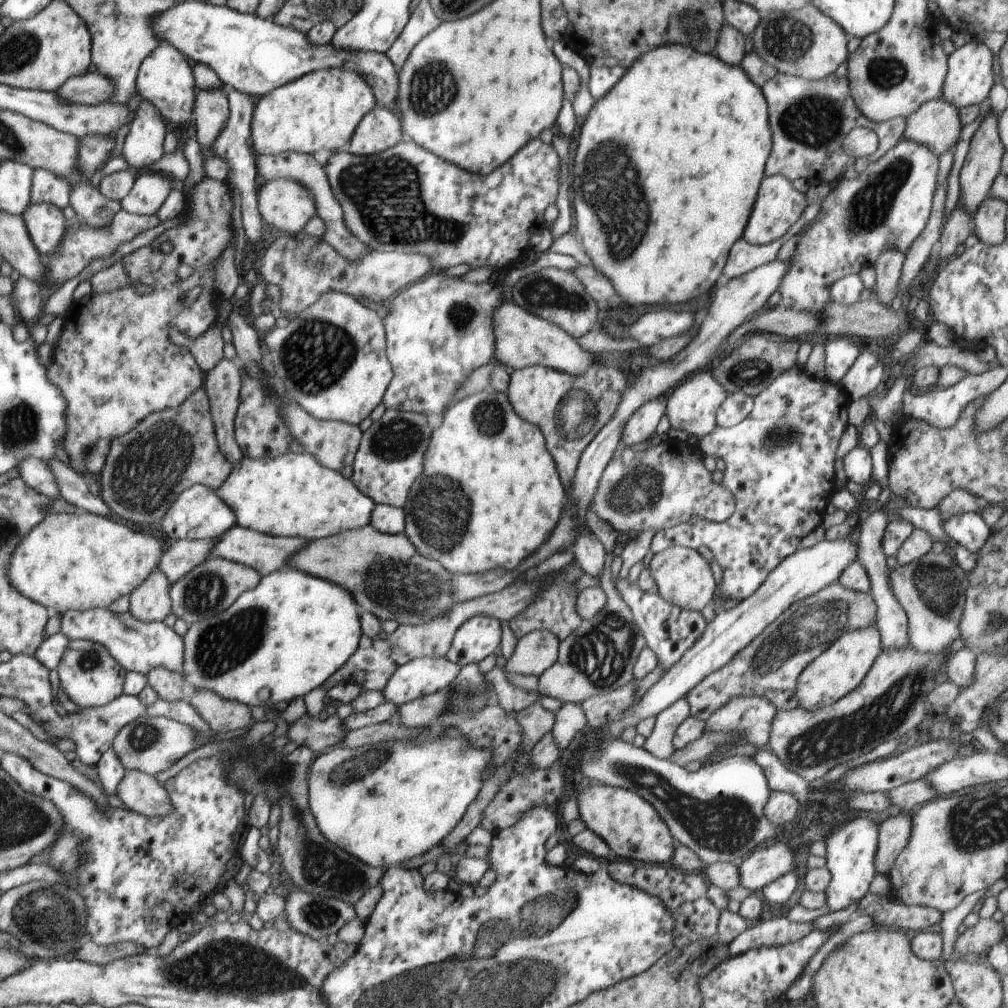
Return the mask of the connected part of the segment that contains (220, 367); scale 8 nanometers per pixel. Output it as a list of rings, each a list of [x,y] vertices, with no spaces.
[[[224,357],[224,360],[220,360],[210,372],[207,372],[208,378],[204,378],[204,387],[208,391],[208,398],[211,398],[219,450],[233,467],[238,466],[243,458],[233,427],[240,404],[241,371],[242,368],[237,360]]]

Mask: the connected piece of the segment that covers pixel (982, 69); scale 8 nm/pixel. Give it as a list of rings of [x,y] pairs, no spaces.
[[[968,42],[947,55],[947,73],[943,84],[943,100],[961,109],[962,107],[982,104],[994,83],[994,54],[984,42]]]

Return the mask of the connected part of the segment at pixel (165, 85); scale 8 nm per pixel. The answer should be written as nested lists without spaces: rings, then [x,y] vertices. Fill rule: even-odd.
[[[162,41],[155,52],[143,60],[136,88],[143,100],[150,102],[171,125],[186,124],[190,120],[194,104],[194,76],[184,54],[180,54],[171,43]]]

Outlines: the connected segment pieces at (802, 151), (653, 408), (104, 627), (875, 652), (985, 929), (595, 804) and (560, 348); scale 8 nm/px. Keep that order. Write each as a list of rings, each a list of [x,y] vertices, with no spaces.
[[[777,72],[774,78],[770,78],[764,84],[762,94],[768,102],[768,124],[772,131],[771,151],[764,174],[765,176],[780,174],[790,182],[796,178],[808,178],[814,172],[814,166],[808,162],[806,156],[808,144],[804,142],[804,138],[824,138],[824,144],[820,146],[824,152],[830,150],[830,138],[832,138],[832,154],[836,154],[853,128],[869,128],[878,135],[879,140],[871,163],[880,160],[888,150],[894,148],[903,138],[906,128],[907,120],[904,117],[880,123],[864,117],[852,100],[849,80],[834,73],[817,81],[808,81],[802,77]]]
[[[653,399],[642,404],[626,422],[622,432],[622,440],[620,442],[624,446],[632,447],[635,444],[644,442],[650,435],[656,432],[656,426],[660,422],[660,418],[667,414],[667,400]]]
[[[108,607],[91,608],[83,611],[67,610],[60,620],[60,631],[70,641],[90,640],[102,644],[127,672],[139,672],[147,676],[150,670],[166,668],[170,672],[184,674],[184,640],[162,622],[140,622],[130,611],[114,614]]]
[[[866,626],[864,630],[850,630],[842,634],[798,676],[796,698],[798,698],[799,706],[804,710],[818,710],[850,694],[866,678],[866,674],[870,672],[881,650],[880,632],[876,626]]]
[[[990,917],[982,919],[972,927],[967,928],[964,933],[958,934],[956,944],[954,944],[954,954],[978,954],[984,955],[986,952],[1004,940],[1004,926],[1001,922]]]
[[[591,781],[590,785],[579,792],[576,801],[586,829],[603,838],[616,856],[649,864],[670,864],[676,842],[658,810],[642,796],[622,787]]]
[[[514,301],[502,302],[494,310],[492,320],[494,320],[494,336],[496,336],[494,359],[504,366],[518,370],[527,366],[542,365],[578,376],[587,372],[595,363],[592,353],[586,352],[578,344],[577,338],[572,338],[559,326],[530,314]]]

